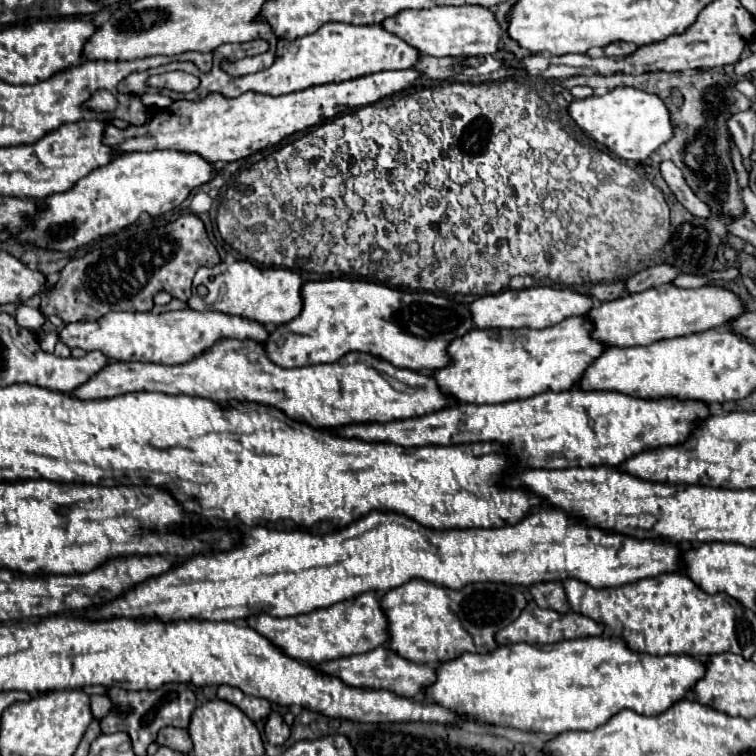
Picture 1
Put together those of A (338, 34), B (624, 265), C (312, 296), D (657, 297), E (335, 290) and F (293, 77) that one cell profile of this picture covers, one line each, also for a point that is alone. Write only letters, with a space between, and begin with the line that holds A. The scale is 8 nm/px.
A F
B
C E
D

